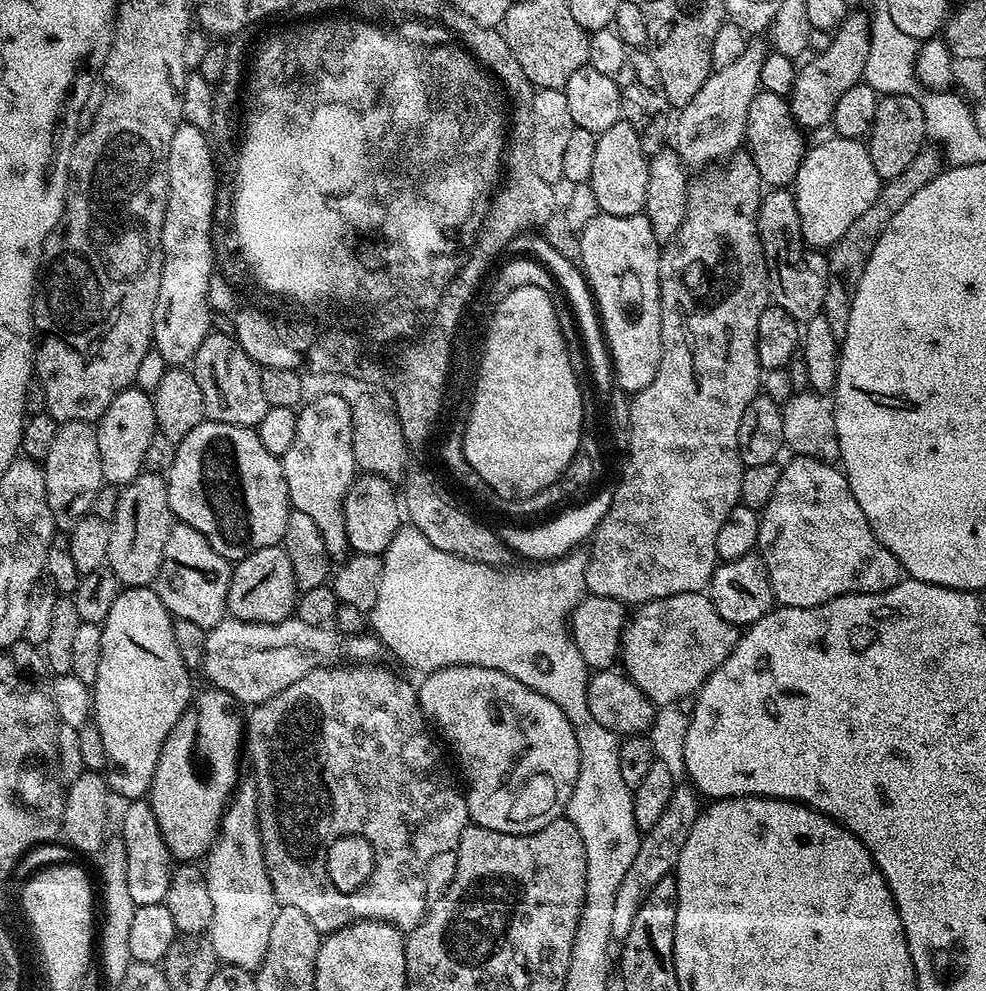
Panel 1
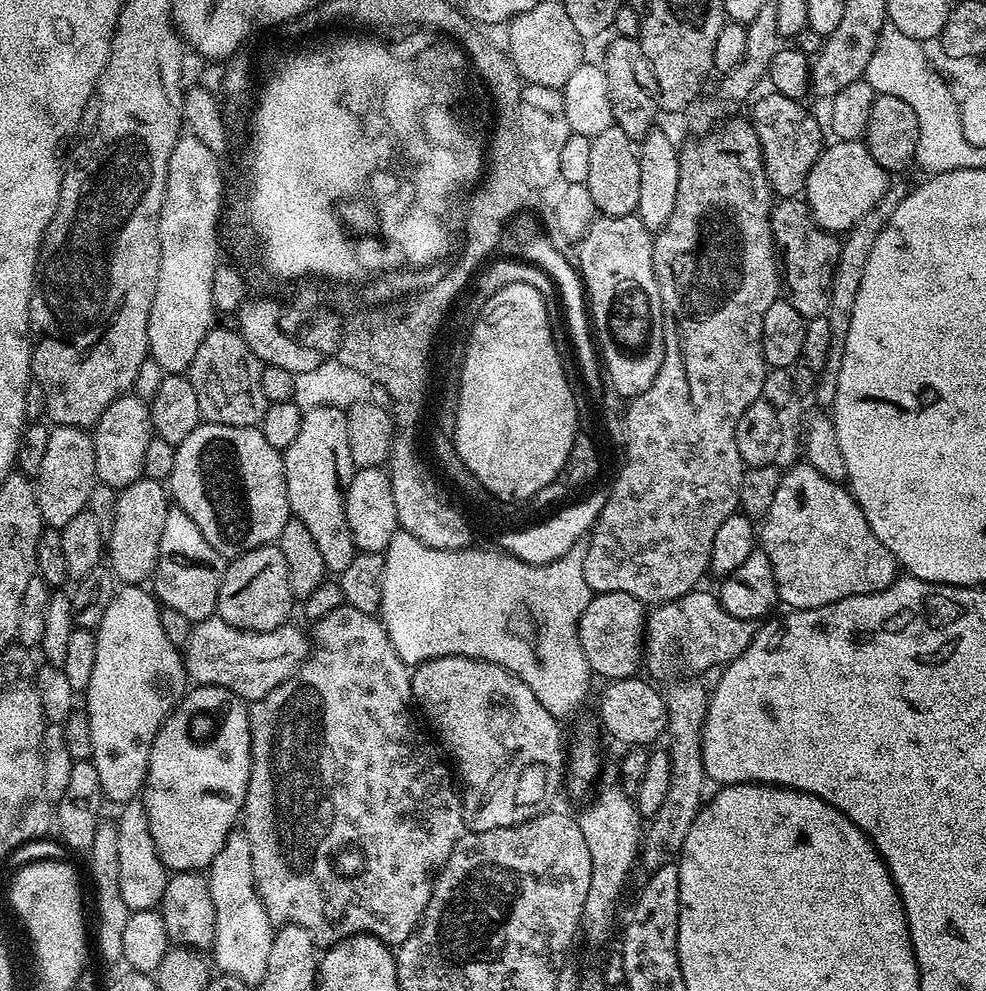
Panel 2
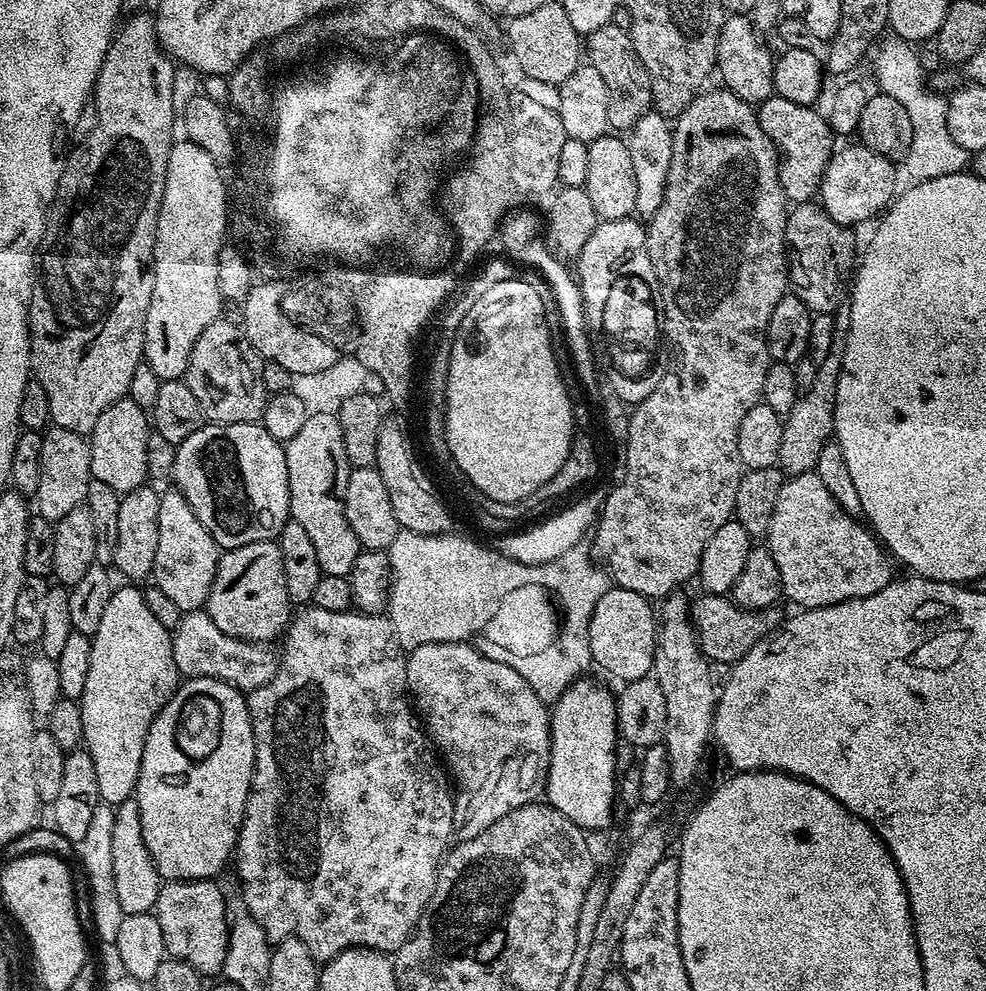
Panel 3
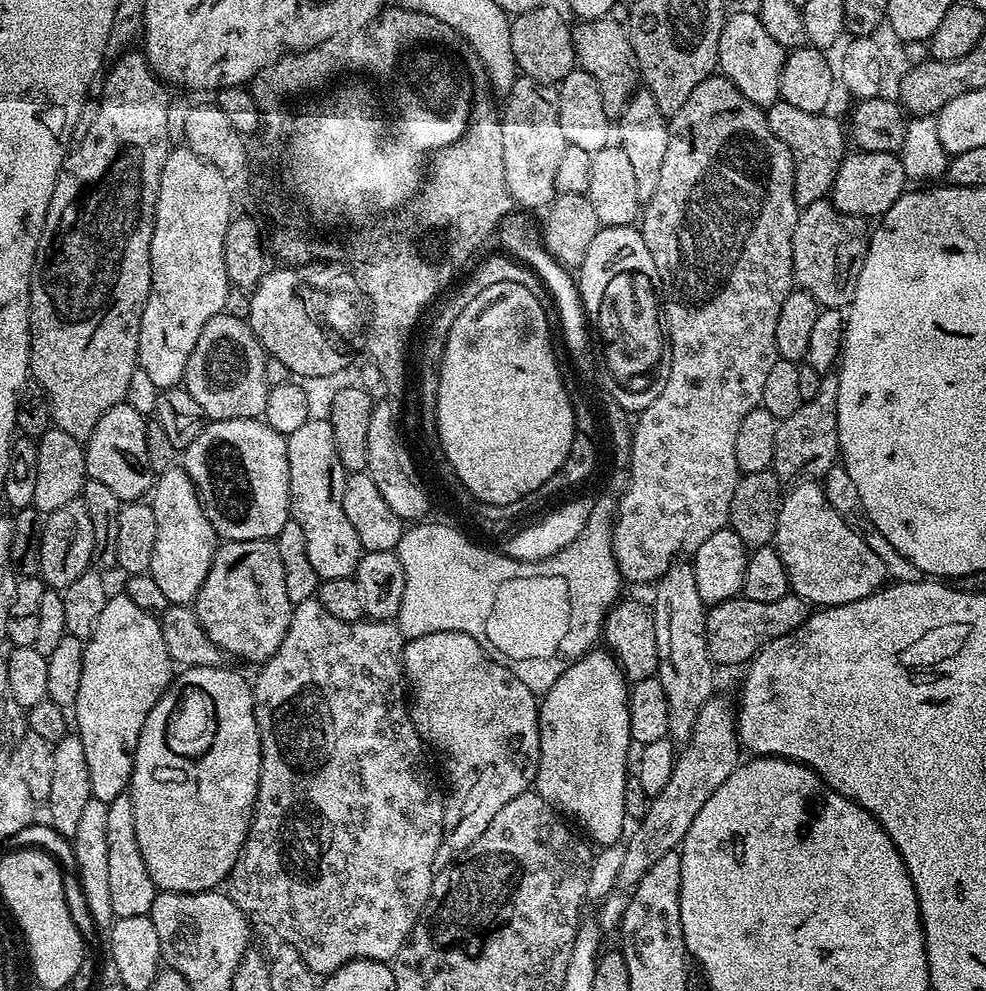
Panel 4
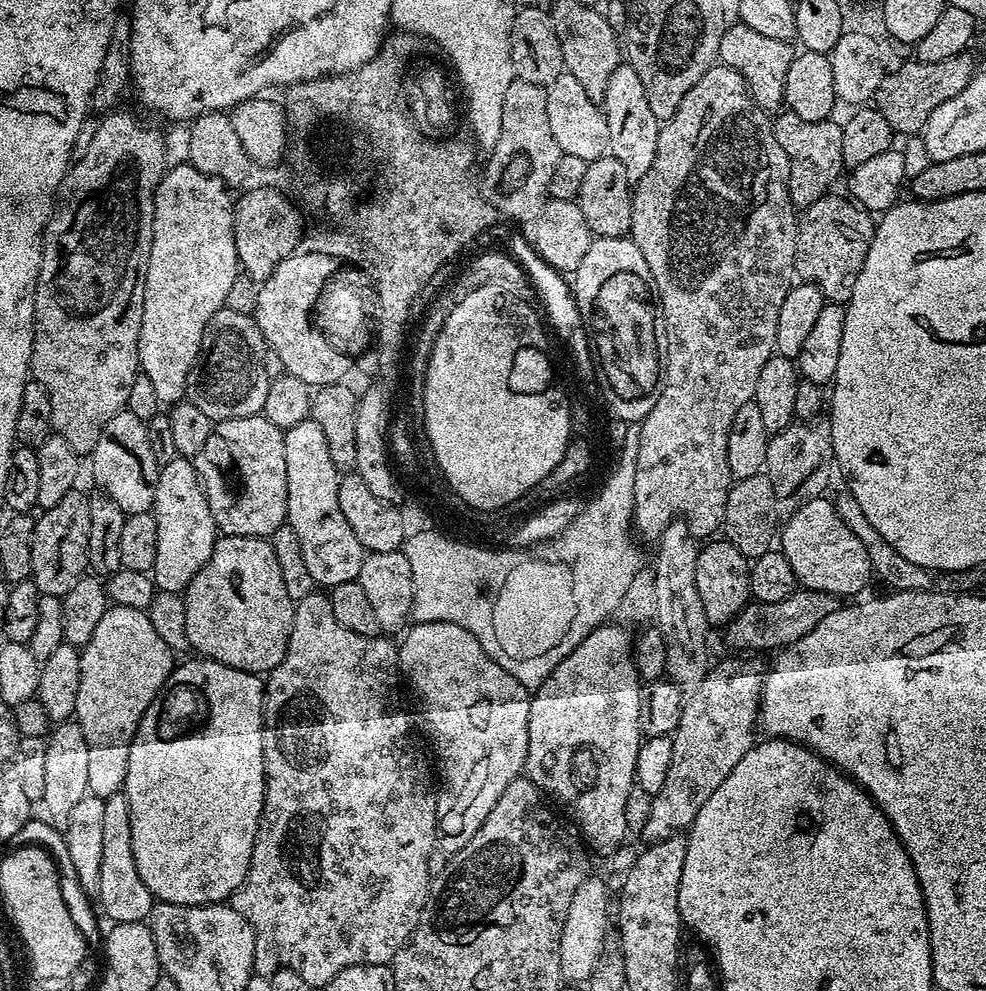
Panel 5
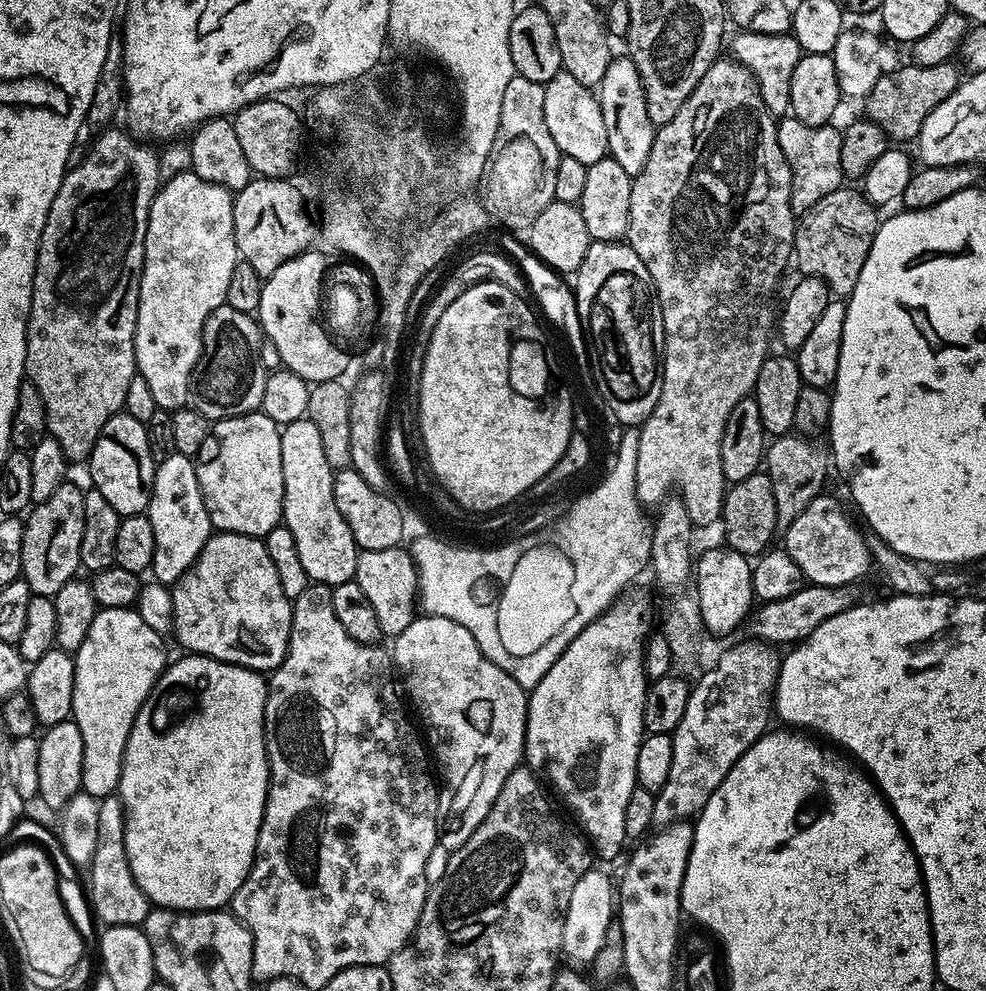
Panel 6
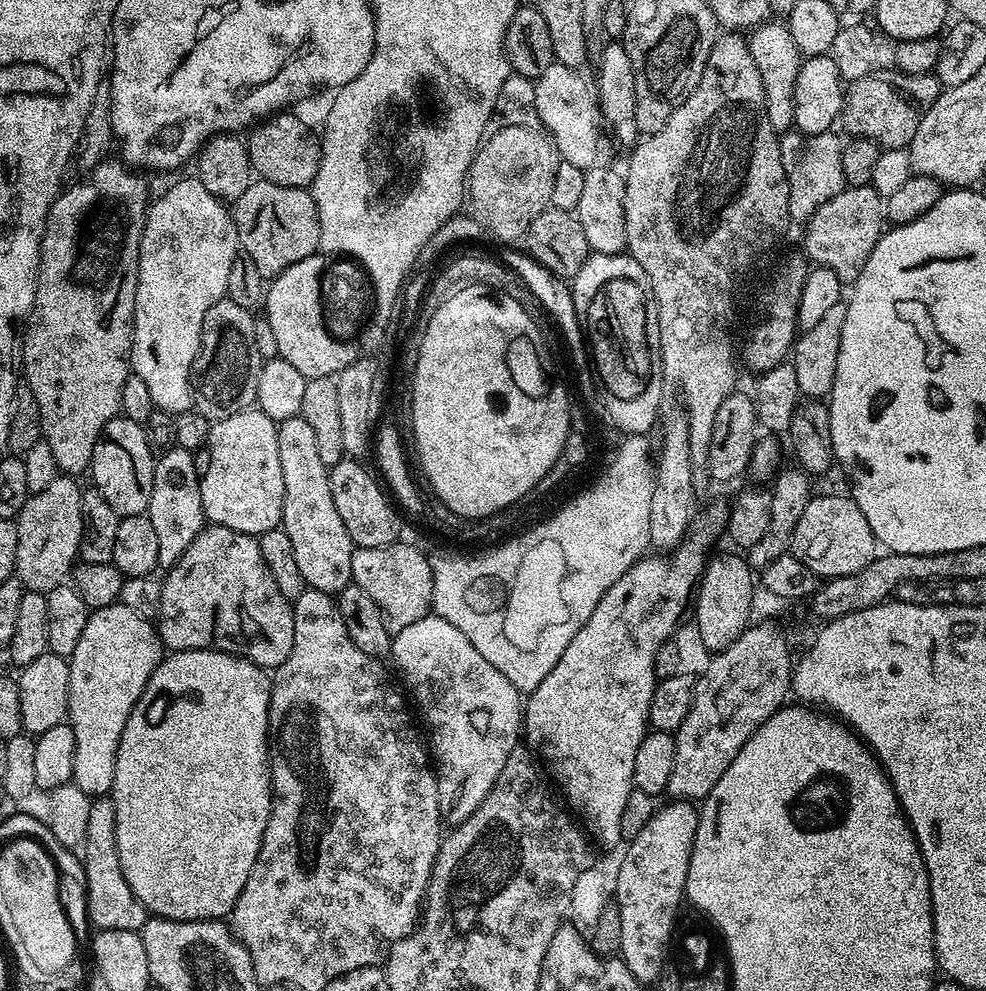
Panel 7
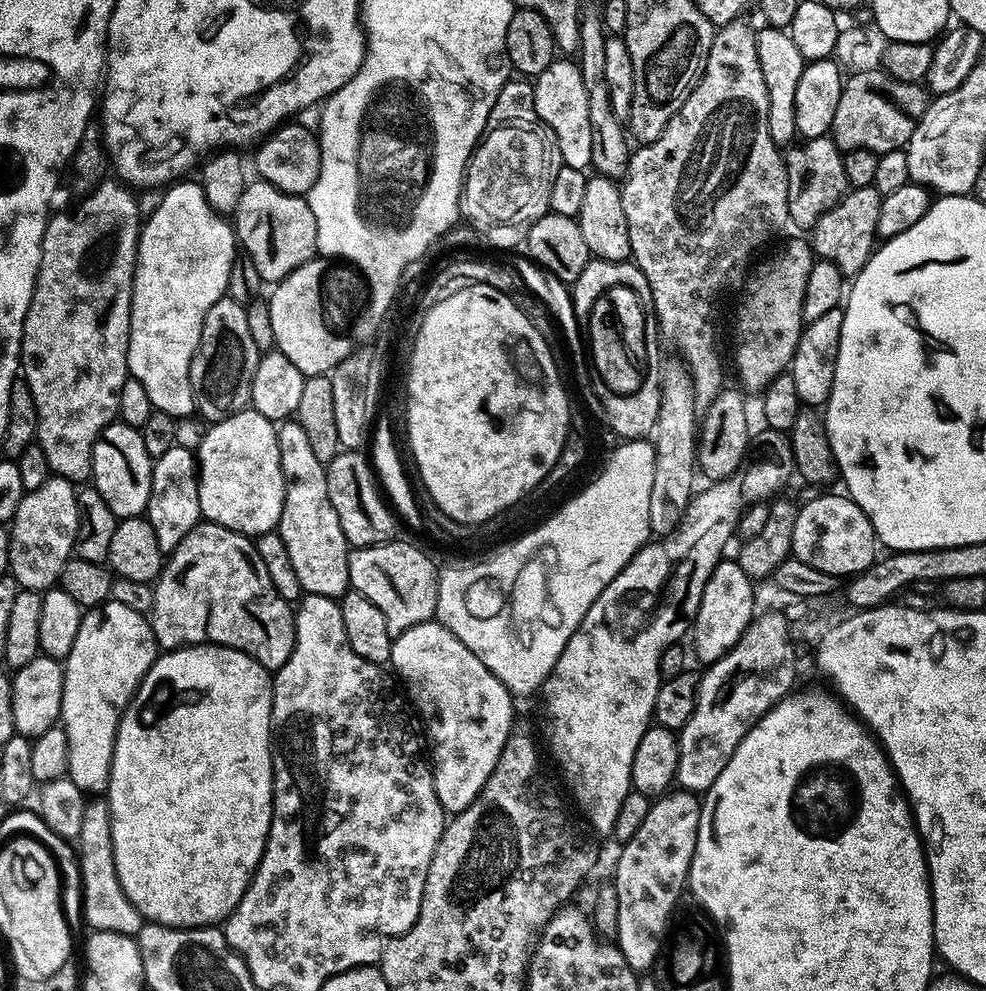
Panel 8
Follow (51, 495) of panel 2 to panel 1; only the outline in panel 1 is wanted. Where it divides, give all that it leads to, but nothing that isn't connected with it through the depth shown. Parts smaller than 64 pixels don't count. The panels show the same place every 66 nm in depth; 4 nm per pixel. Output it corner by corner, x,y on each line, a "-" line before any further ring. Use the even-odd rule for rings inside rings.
66,422
60,425
58,434
54,434
54,443
50,446
50,454
42,461
44,481
46,482
46,502
50,506
50,514
54,514
54,522
61,533
67,534
84,516
92,512
94,502
106,481
102,474
102,458
98,454
98,438
92,424
86,422

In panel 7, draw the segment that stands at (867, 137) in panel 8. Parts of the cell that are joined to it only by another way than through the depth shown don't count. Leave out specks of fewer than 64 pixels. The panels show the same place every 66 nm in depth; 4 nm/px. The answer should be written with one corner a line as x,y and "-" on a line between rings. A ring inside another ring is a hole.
881,70
871,72
869,76
863,76
860,80
851,81
844,97
844,111
842,113
842,125
848,131
849,137
855,138
861,136
867,140
872,140
885,148
908,148
911,145
914,134
918,130
920,120
930,106
940,96
942,85
935,75
927,76
908,76
905,72
899,70

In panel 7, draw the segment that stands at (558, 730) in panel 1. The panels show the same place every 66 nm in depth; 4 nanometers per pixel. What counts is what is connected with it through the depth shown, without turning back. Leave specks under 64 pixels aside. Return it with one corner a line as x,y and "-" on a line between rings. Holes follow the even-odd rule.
435,614
426,615
418,622
410,622
410,626
393,635
391,659
396,660
397,670
404,675
403,687
411,703
420,707
425,722
429,724
427,735
430,737
430,752
438,765
435,773
441,817
447,823
449,820
452,826
466,822
466,818
470,818
470,814
482,806
482,798
490,794
498,774
502,774
506,758
517,747
519,740
516,739
521,739
521,693
501,672
494,670
494,666
490,666
490,662
486,662
478,650
474,650
470,638
466,638
458,626
450,626
450,622

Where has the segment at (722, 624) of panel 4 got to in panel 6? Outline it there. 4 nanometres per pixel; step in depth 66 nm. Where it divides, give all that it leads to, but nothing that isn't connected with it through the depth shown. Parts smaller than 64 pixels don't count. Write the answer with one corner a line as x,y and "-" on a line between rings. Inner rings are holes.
809,583
807,586
801,586
798,594
790,594
790,598
761,603
751,613
746,628
752,631
749,633
755,639
763,640
766,644
795,646
810,634
814,634
814,630
818,630
818,626
822,626
826,618
834,618
834,614
842,614
842,610
850,610
855,604
861,603
862,596
858,589
856,584
822,586

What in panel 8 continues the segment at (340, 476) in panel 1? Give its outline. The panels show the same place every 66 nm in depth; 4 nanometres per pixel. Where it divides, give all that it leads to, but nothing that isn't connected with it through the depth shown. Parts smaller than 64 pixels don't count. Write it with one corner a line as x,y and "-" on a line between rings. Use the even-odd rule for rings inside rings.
284,422
279,425
278,446
284,478
287,481
278,531
282,542
286,542
286,554
290,554
290,566
294,566
294,574
298,574
298,582
305,593
313,592
339,598
350,588
348,579
350,545
346,534
342,534
342,526
338,526
338,514
334,514
334,506
330,506
330,494
326,490
326,465
318,462
314,450
310,450
306,430
302,430
298,422

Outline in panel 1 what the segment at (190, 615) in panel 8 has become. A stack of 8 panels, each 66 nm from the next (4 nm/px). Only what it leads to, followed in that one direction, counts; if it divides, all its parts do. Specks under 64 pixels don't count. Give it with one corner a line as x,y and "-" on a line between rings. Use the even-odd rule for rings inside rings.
284,547
263,548
235,561
228,591
227,615
247,624
277,624
295,613
297,595
294,566
290,566

